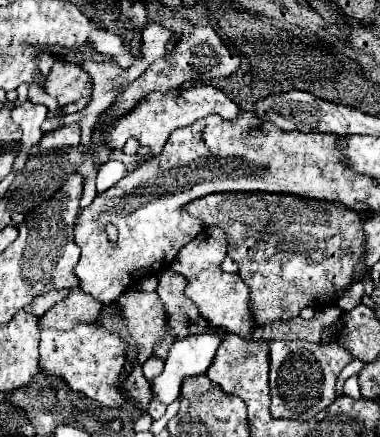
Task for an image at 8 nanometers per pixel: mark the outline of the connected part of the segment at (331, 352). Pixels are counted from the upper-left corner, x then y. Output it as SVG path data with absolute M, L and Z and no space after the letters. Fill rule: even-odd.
M270 340L270 412L274 418L312 418L336 400L336 378L352 360L350 354L336 342L312 344L306 340L274 342ZM274 362L280 362L278 368Z

